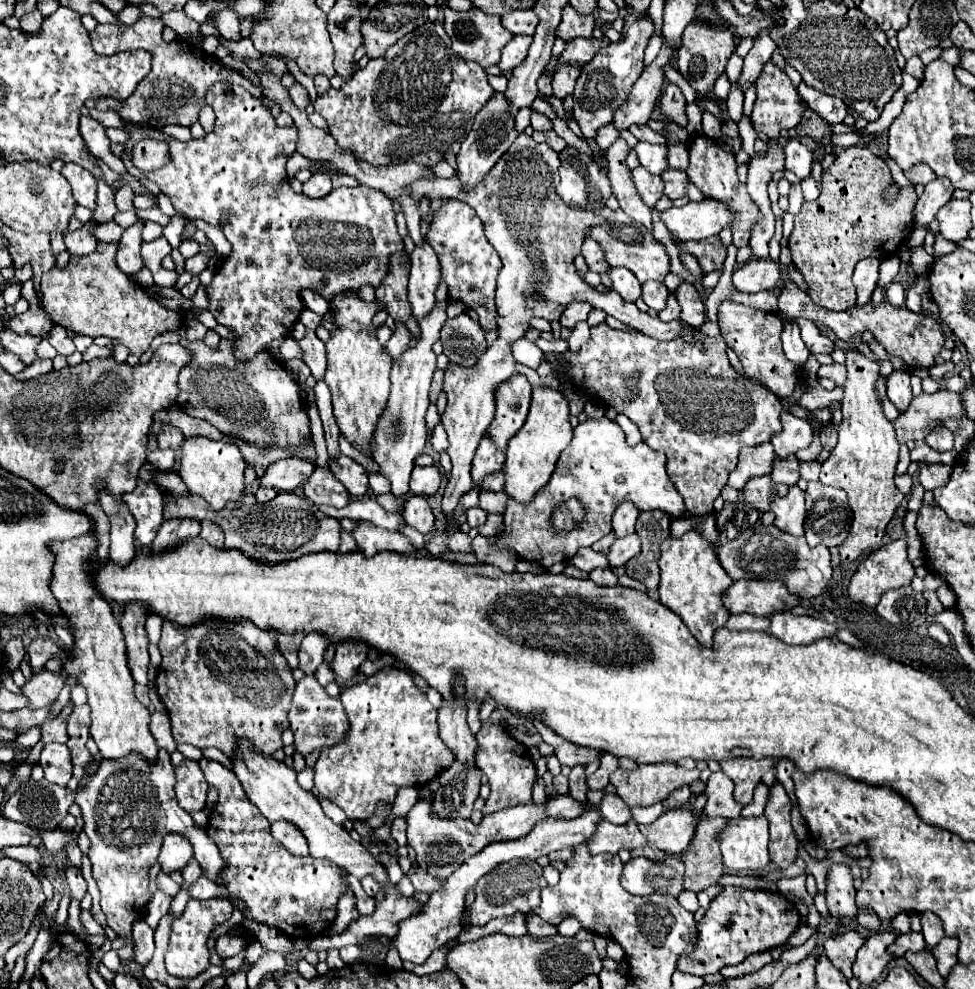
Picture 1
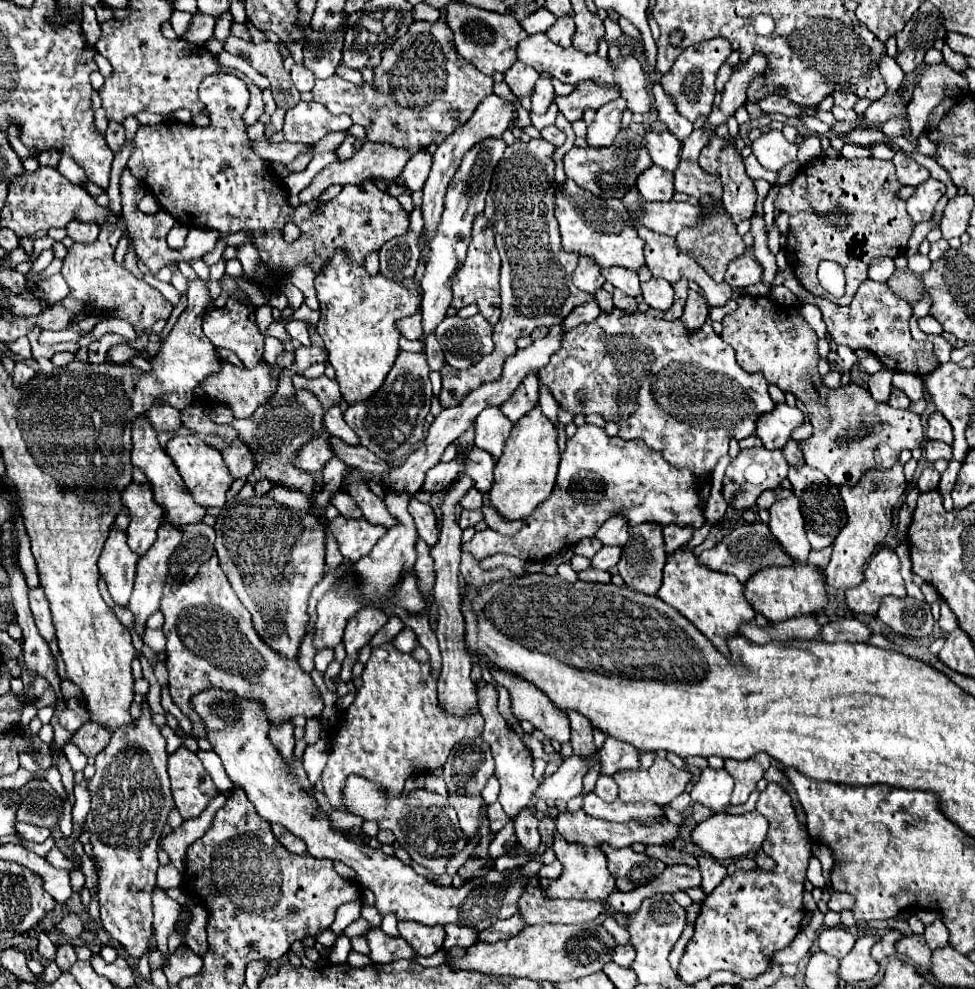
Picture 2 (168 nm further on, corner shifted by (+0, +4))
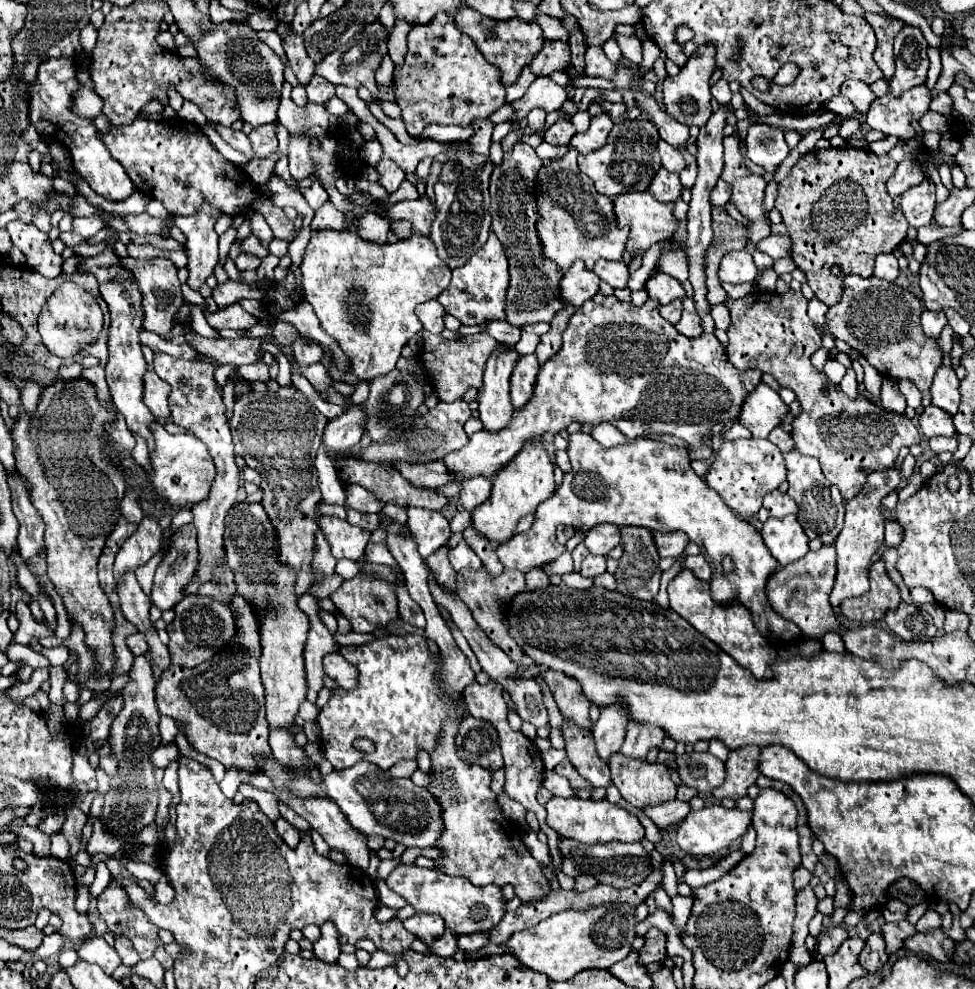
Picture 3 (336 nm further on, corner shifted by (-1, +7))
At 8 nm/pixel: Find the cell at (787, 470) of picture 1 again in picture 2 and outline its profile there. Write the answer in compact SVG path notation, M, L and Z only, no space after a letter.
M763 446L741 450L739 456L727 466L727 472L723 478L723 498L727 500L727 504L739 510L753 508L757 496L763 490L773 490L781 484L781 480L787 478L787 470L789 470L789 464L781 450L767 450Z

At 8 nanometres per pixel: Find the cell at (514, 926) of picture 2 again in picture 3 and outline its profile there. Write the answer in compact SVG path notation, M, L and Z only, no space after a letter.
M482 933L482 935L456 935L456 939L458 939L460 951L472 955L472 953L480 951L482 947L486 947L486 943L488 943L488 933Z

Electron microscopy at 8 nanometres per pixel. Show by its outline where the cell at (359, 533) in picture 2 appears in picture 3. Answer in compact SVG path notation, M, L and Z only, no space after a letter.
M320 517L318 525L330 543L330 551L336 559L350 559L358 561L364 555L364 547L370 539L368 531L362 531L360 527L352 527L348 521L342 521L338 517Z

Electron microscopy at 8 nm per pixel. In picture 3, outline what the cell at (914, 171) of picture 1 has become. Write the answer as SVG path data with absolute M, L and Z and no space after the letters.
M904 159L904 161L896 167L894 175L892 175L892 177L888 179L888 183L886 183L888 195L890 195L890 197L896 197L896 195L904 193L906 189L910 189L912 185L918 185L922 179L926 179L926 177L924 177L922 167L916 165L916 159Z

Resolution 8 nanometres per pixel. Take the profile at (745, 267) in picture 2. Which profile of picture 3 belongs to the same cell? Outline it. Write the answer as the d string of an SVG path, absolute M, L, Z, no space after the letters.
M730 251L722 257L718 267L720 281L752 283L756 279L756 265L748 251Z

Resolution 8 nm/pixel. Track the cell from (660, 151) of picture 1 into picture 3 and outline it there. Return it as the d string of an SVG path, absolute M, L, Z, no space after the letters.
M660 141L658 143L658 153L662 157L662 165L668 169L668 171L674 171L674 173L680 173L684 167L686 167L686 161L682 157L682 153L674 147L670 147L668 143Z

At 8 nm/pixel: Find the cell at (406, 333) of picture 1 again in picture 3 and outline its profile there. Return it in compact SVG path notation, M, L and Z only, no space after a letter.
M436 299L426 301L426 303L420 303L420 305L416 307L416 315L418 315L418 319L422 321L424 329L428 329L428 331L432 331L432 333L436 333L436 335L440 335L440 333L446 329L446 327L444 327L446 311L444 311L444 307L442 307Z

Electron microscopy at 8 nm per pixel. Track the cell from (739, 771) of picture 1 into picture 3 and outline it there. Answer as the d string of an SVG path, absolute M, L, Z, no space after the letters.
M746 745L742 749L730 751L726 759L726 781L724 785L716 787L712 795L716 799L740 799L746 795L748 787L758 779L758 755L760 747Z

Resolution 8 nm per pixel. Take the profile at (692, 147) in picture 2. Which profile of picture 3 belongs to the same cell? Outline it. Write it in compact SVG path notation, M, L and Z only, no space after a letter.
M718 179L716 187L712 189L710 201L712 201L712 205L716 205L716 207L724 207L724 205L730 201L730 195L732 195L732 189L728 187L728 183L724 183L724 179Z

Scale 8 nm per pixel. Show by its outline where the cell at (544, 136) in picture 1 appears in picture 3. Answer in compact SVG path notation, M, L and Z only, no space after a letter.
M560 119L560 121L556 121L550 129L546 129L544 141L546 141L546 143L552 143L552 145L568 145L570 139L574 137L574 133L576 133L574 125L572 125L570 121Z

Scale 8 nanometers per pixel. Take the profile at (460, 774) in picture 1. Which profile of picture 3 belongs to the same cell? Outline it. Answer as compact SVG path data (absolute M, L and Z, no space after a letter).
M468 715L456 735L456 747L460 757L470 757L472 763L480 763L490 771L504 765L496 729L488 721Z

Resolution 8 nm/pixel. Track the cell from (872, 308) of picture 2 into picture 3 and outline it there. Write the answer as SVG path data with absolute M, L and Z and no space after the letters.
M856 275L844 277L844 295L840 303L832 305L826 313L826 325L836 339L846 341L884 377L900 381L910 379L922 391L922 407L930 405L930 385L936 369L942 365L942 351L938 339L928 337L920 327L922 315L920 301L896 283L876 277L858 279Z

